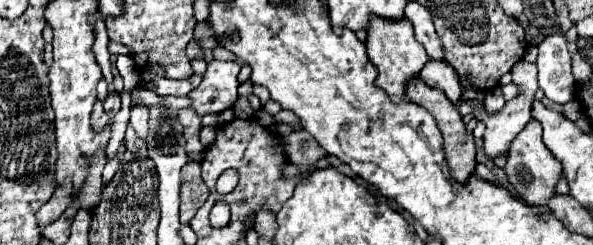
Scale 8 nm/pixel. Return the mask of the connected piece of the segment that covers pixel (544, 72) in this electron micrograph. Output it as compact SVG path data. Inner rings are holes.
M563 34L547 36L539 46L537 68L539 88L557 104L567 104L575 92L575 78L571 72L571 50Z

